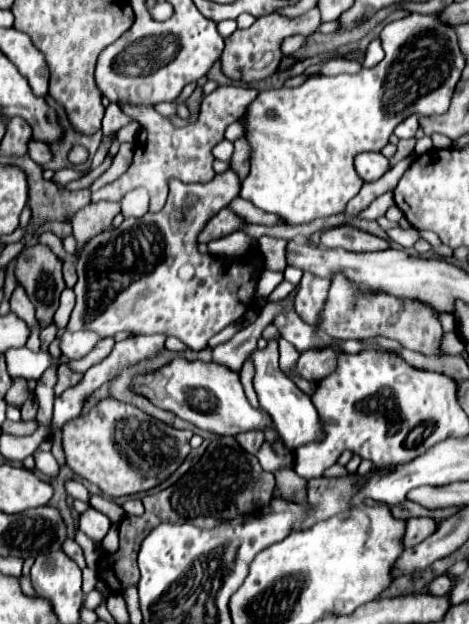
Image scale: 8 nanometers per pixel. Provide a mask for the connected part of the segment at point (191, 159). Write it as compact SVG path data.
M218 87L210 95L204 97L202 113L196 123L188 123L184 127L174 127L168 117L160 115L154 105L132 105L120 103L120 109L136 119L142 125L142 131L136 139L134 147L134 161L128 171L116 179L114 183L102 187L100 191L92 193L92 203L98 201L122 201L126 193L132 189L144 187L150 195L150 213L158 213L168 197L168 181L180 179L184 183L208 183L214 179L212 169L212 147L224 139L224 131L230 123L238 121L248 105L256 99L258 91L248 87Z

